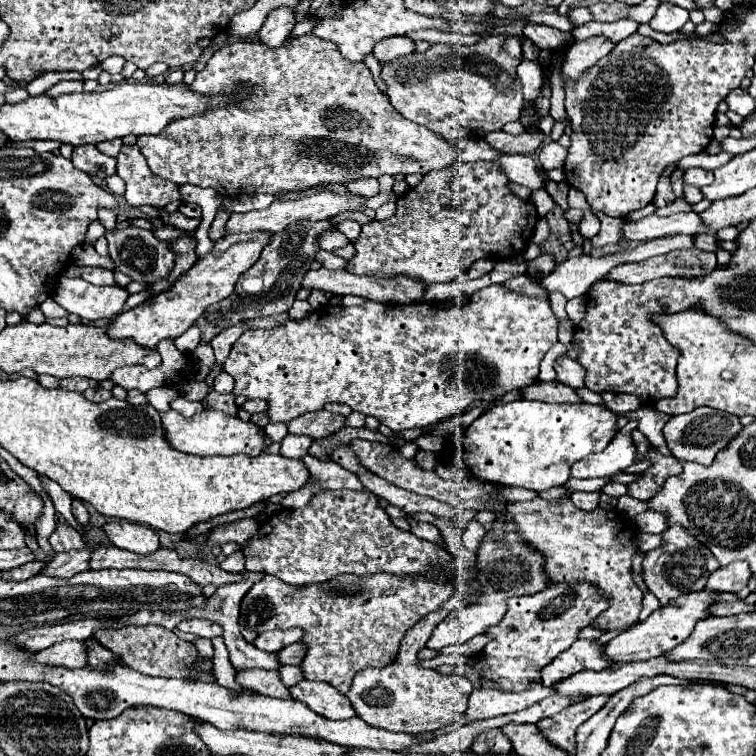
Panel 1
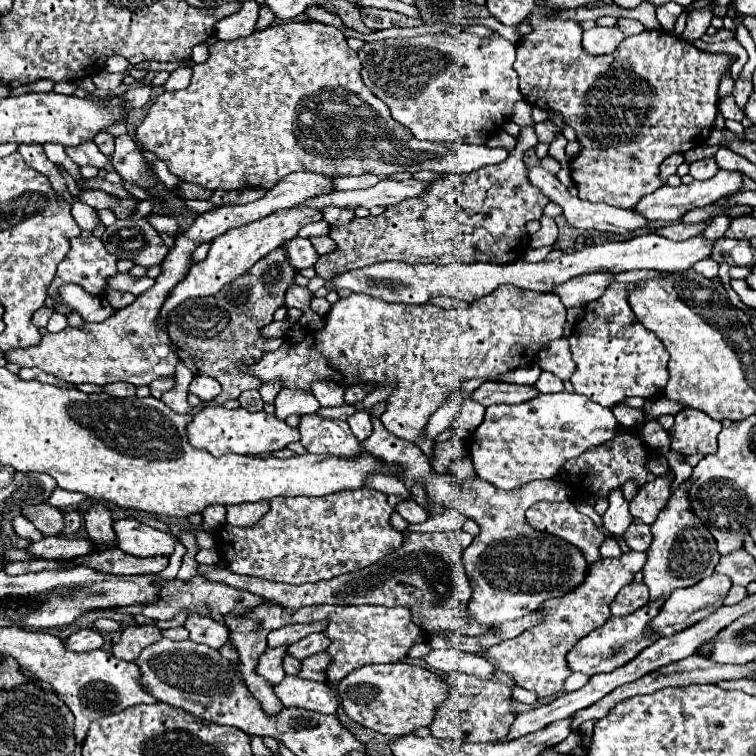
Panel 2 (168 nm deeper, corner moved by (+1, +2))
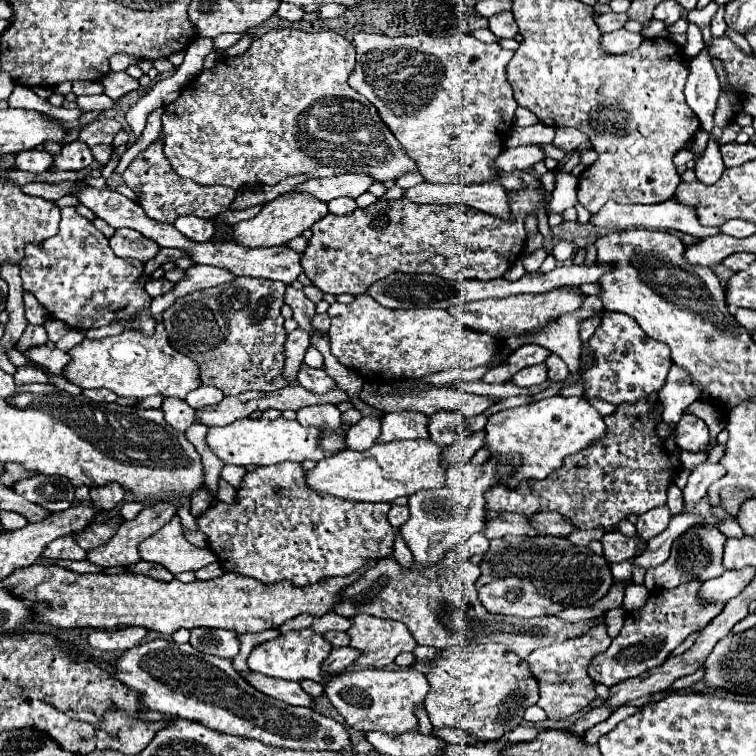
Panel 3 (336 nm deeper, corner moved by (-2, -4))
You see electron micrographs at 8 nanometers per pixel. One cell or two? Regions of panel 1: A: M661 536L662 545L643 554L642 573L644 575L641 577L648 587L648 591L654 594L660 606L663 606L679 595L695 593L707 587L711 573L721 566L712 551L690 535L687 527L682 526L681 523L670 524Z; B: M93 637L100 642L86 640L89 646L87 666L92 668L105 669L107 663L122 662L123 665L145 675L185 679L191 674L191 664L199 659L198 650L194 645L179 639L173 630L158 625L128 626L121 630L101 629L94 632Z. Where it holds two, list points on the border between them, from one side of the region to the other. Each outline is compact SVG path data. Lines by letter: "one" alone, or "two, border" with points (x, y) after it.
A: one
B: two, border (99, 643), (110, 651), (119, 661)

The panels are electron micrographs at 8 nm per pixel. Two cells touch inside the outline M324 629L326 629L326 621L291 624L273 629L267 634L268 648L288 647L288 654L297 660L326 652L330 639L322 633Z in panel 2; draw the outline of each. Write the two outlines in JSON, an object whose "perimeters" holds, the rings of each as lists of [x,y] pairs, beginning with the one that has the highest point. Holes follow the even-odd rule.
{"perimeters":[[[[326,621],[307,624],[291,624],[286,627],[273,629],[267,634],[268,648],[288,647],[302,637],[307,637],[312,633],[322,632],[326,629]]],[[[312,633],[288,646],[288,654],[297,660],[302,660],[311,655],[316,655],[316,653],[326,652],[326,649],[329,648],[329,644],[330,639],[325,637],[324,633]]]]}

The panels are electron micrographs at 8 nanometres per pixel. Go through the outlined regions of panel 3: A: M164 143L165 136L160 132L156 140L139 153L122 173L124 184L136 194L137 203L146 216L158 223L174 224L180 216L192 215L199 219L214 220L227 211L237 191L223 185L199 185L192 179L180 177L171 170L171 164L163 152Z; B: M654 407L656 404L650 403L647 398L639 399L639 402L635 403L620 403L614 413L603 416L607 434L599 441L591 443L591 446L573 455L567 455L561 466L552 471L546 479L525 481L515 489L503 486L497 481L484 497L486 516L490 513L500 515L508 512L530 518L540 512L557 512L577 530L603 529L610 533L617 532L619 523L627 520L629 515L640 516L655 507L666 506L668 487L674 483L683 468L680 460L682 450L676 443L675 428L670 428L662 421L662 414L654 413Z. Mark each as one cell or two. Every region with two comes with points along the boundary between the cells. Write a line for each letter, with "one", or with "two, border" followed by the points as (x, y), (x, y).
A: one
B: one

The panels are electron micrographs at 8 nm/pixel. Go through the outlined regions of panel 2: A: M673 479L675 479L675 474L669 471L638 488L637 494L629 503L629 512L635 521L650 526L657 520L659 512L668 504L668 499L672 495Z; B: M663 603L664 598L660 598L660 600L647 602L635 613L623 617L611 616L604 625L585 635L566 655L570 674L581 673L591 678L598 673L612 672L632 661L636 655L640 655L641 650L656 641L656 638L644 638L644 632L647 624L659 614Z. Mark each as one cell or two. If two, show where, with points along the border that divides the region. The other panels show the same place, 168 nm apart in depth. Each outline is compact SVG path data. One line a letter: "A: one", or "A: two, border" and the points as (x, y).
A: one
B: one

